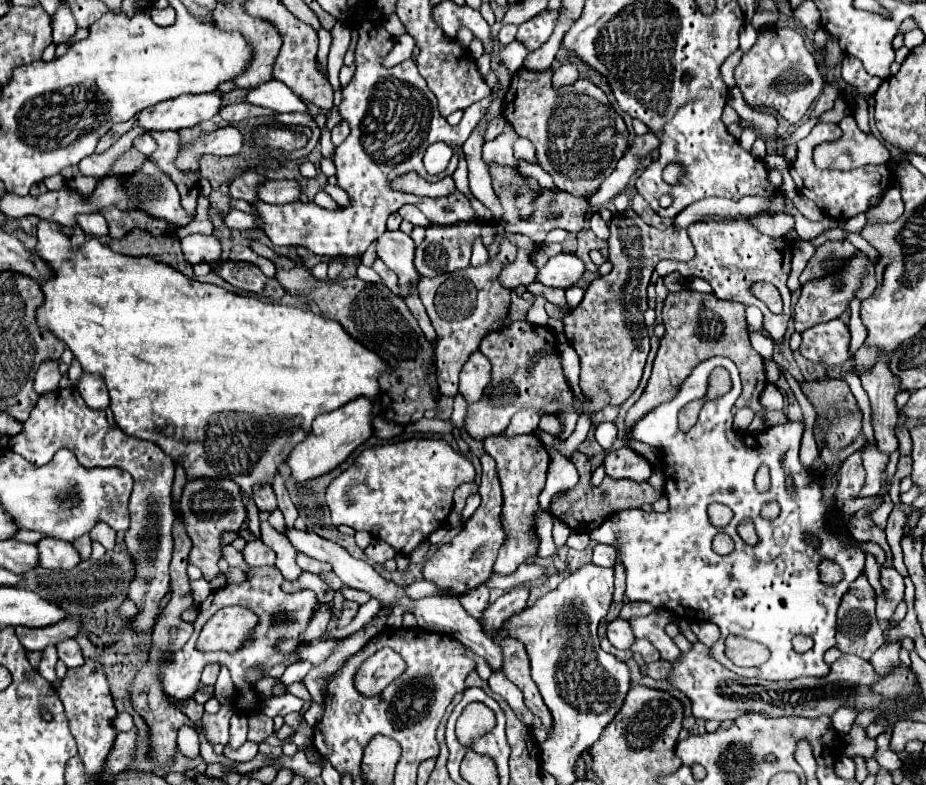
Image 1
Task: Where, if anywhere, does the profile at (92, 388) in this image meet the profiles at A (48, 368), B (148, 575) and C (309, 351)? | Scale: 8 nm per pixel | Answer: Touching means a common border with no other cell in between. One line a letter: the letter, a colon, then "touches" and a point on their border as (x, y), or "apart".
A: apart
B: touches (85, 402)
C: touches (104, 382)

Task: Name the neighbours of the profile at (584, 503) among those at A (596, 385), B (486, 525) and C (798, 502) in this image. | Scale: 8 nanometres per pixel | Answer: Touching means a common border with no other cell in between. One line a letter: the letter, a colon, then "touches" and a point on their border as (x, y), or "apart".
A: apart
B: apart
C: touches (612, 515)

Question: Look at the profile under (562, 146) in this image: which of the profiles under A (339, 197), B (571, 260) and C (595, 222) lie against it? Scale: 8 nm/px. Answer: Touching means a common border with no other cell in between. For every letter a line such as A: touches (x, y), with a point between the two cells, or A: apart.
A: apart
B: apart
C: apart

